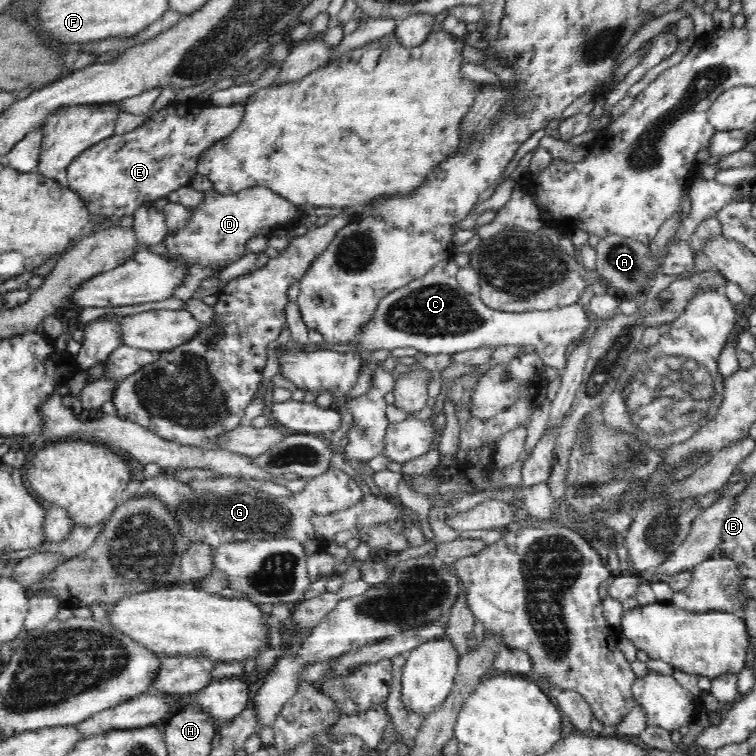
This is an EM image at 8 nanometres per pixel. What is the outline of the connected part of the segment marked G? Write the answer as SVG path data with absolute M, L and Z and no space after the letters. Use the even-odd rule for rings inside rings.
M330 467L324 474L316 476L308 481L305 488L292 496L275 497L263 490L256 490L248 486L244 480L237 480L232 475L219 475L215 478L206 480L180 481L174 477L174 471L163 471L158 476L144 477L144 482L140 488L134 492L137 498L153 498L161 502L172 514L174 521L178 523L180 534L188 545L194 542L203 542L210 548L217 549L218 546L226 542L244 542L252 539L271 539L271 538L297 538L304 543L306 552L312 554L327 544L326 539L320 538L314 529L310 518L313 514L330 514L349 506L356 505L363 497L362 491L358 488L354 480L346 473L338 471L337 468Z

